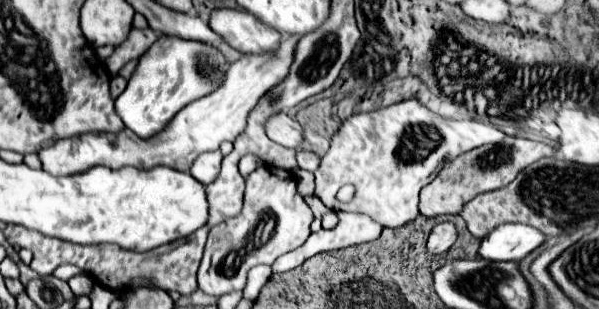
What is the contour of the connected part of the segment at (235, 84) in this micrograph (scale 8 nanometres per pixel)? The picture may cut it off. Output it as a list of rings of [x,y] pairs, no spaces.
[[[284,36],[280,40],[280,46],[270,54],[244,54],[240,60],[230,64],[224,84],[218,90],[214,90],[214,94],[208,94],[198,102],[192,102],[192,106],[186,106],[154,138],[142,140],[128,128],[120,130],[118,134],[86,132],[74,138],[58,140],[52,146],[44,148],[38,154],[42,162],[42,170],[50,172],[52,176],[74,176],[90,170],[92,166],[106,166],[106,168],[134,166],[138,170],[168,166],[180,172],[188,172],[192,162],[202,152],[218,150],[222,142],[226,140],[234,142],[238,138],[238,134],[246,128],[246,118],[250,110],[258,104],[258,100],[288,76],[288,70],[294,62],[294,50],[298,40],[300,36]]]

